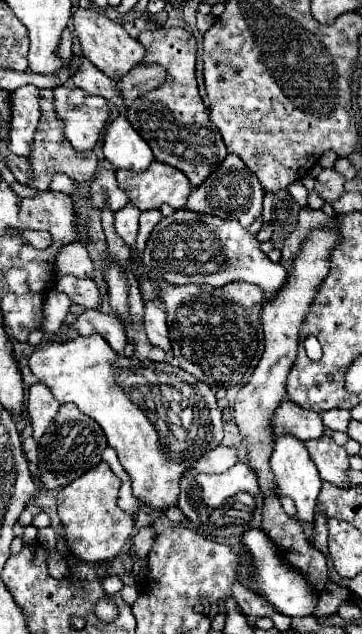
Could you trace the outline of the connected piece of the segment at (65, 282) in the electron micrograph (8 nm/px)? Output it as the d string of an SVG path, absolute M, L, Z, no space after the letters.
M64 274L58 278L56 288L64 294L68 294L68 298L84 308L96 308L100 304L100 294L96 284L90 278L76 278L72 274Z

